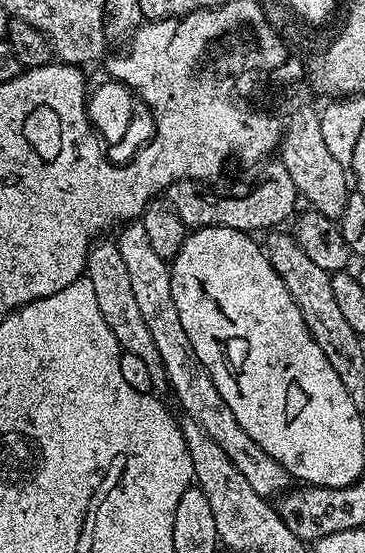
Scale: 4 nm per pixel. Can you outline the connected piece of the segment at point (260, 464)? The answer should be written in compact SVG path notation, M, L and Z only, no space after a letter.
M136 219L124 224L118 233L117 244L121 259L129 270L133 296L137 299L141 316L149 327L149 335L153 335L153 343L157 343L157 351L161 351L161 363L167 372L170 392L175 392L180 407L187 412L186 416L197 423L197 427L201 427L201 431L205 431L209 439L215 440L217 447L221 447L225 455L229 455L233 467L237 467L241 475L245 475L249 487L253 487L257 495L268 499L278 498L280 493L287 492L293 478L281 463L277 463L277 459L273 459L273 455L269 455L269 451L261 451L261 447L253 443L245 427L237 423L237 415L229 411L229 403L221 399L221 391L217 391L217 383L213 383L209 371L205 371L205 363L197 359L197 351L193 351L189 335L185 335L181 315L177 315L177 303L173 303L170 264L164 261L161 255L157 255L157 251L153 251L149 235L145 235L142 220Z

